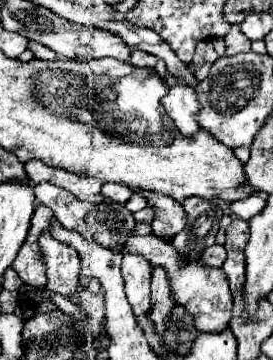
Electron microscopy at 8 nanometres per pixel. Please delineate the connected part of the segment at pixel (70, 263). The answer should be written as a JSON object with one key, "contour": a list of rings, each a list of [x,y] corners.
{"contour":[[[49,229],[39,235],[39,255],[47,267],[47,289],[57,291],[65,297],[73,295],[79,287],[81,259],[75,249],[59,243]]]}

